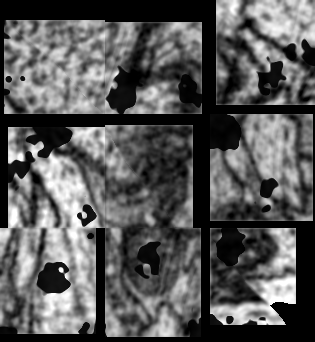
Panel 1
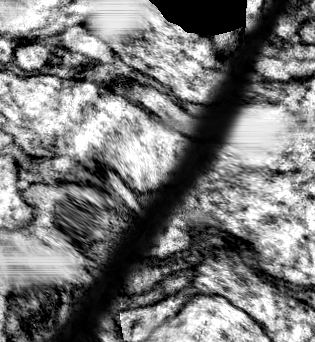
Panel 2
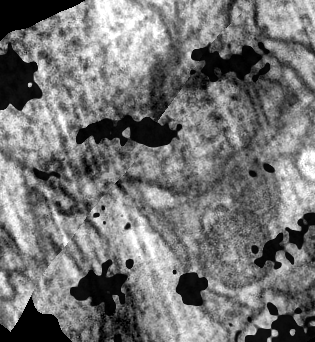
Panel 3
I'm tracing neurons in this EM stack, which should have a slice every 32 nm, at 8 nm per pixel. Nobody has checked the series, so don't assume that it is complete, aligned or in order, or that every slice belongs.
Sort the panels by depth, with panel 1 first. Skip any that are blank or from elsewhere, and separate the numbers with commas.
1, 3, 2

